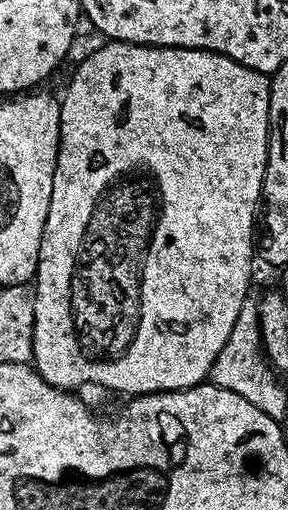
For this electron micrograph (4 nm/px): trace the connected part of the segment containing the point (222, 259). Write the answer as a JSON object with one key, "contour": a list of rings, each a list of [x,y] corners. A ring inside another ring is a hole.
{"contour":[[[106,40],[106,41],[103,41],[103,42],[102,42],[102,43],[101,43],[101,44],[102,44],[102,45],[103,45],[103,46],[102,46],[102,47],[100,47],[100,48],[99,48],[99,50],[94,50],[94,51],[92,51],[92,52],[91,52],[91,54],[90,54],[90,55],[88,55],[88,56],[87,56],[87,58],[86,58],[86,59],[84,59],[84,60],[83,60],[83,62],[82,62],[82,63],[80,63],[80,64],[79,64],[79,66],[78,66],[78,67],[76,67],[76,68],[75,68],[75,70],[74,70],[74,75],[72,75],[72,76],[71,76],[71,78],[70,78],[70,83],[68,83],[68,84],[67,84],[67,86],[66,86],[66,95],[64,95],[64,96],[62,96],[62,95],[61,95],[61,98],[60,98],[60,101],[61,101],[61,104],[62,104],[62,107],[61,107],[61,108],[60,108],[60,136],[59,136],[59,137],[58,137],[58,159],[57,159],[57,160],[56,160],[56,168],[55,168],[55,169],[54,169],[54,175],[53,175],[53,176],[52,176],[52,196],[51,196],[51,197],[50,197],[50,198],[49,198],[49,200],[48,200],[48,201],[47,201],[47,203],[46,203],[46,223],[45,223],[45,224],[44,224],[44,228],[43,228],[43,229],[42,229],[42,231],[40,231],[40,237],[39,237],[39,240],[38,240],[38,268],[37,268],[37,271],[36,271],[36,278],[37,278],[37,277],[38,277],[38,283],[36,283],[36,284],[35,284],[35,283],[33,283],[33,286],[32,286],[32,289],[33,289],[33,292],[34,292],[34,307],[35,307],[35,308],[36,308],[36,324],[35,324],[35,325],[34,325],[34,356],[33,356],[33,359],[32,359],[32,365],[33,365],[33,367],[34,367],[34,369],[35,369],[35,370],[37,370],[37,371],[38,371],[38,374],[39,374],[39,376],[41,376],[41,377],[42,377],[42,378],[43,378],[43,380],[44,380],[44,381],[45,381],[45,382],[47,382],[47,383],[48,383],[48,384],[52,384],[52,385],[53,385],[53,386],[59,386],[59,388],[61,388],[61,389],[62,389],[62,390],[68,390],[68,391],[71,391],[71,392],[74,392],[74,391],[77,391],[77,390],[78,390],[78,389],[79,389],[79,388],[78,388],[78,387],[77,387],[77,386],[103,386],[103,388],[104,388],[104,389],[106,389],[106,390],[119,390],[119,392],[120,392],[120,393],[122,393],[122,394],[126,394],[126,395],[125,395],[125,396],[133,396],[133,395],[136,395],[136,394],[155,394],[155,393],[156,393],[156,392],[160,392],[160,391],[161,391],[161,390],[187,390],[187,389],[188,389],[188,388],[192,388],[192,387],[193,387],[193,386],[198,386],[198,385],[200,385],[200,384],[201,384],[201,382],[204,382],[204,381],[207,381],[207,379],[209,379],[209,377],[210,377],[210,369],[211,369],[211,368],[212,368],[212,364],[213,364],[213,363],[214,363],[214,361],[215,361],[215,360],[216,360],[216,356],[220,356],[220,348],[224,348],[224,344],[225,344],[225,343],[226,343],[226,341],[227,341],[227,340],[228,340],[228,336],[229,336],[229,335],[230,335],[230,333],[231,333],[231,332],[232,332],[232,324],[236,324],[236,316],[237,316],[237,315],[238,315],[238,313],[239,313],[239,312],[240,312],[240,308],[241,308],[241,307],[242,307],[242,305],[243,305],[243,304],[244,304],[244,300],[245,300],[245,299],[246,299],[246,297],[247,297],[247,296],[248,296],[248,291],[249,291],[249,290],[246,290],[246,289],[248,289],[248,288],[249,288],[249,286],[250,286],[250,261],[252,261],[252,260],[253,260],[253,258],[256,258],[256,211],[257,211],[257,210],[258,210],[258,209],[259,209],[259,206],[260,206],[260,199],[261,199],[261,196],[262,196],[262,181],[263,181],[263,180],[264,180],[264,176],[265,176],[265,175],[266,175],[266,147],[267,147],[267,145],[268,145],[268,143],[269,143],[269,141],[270,141],[270,78],[269,78],[269,77],[267,77],[267,75],[264,75],[264,74],[261,74],[261,73],[260,73],[260,72],[256,72],[256,71],[255,71],[255,70],[253,70],[253,69],[252,69],[252,68],[248,68],[248,67],[247,67],[247,66],[245,66],[245,65],[244,65],[244,64],[240,64],[240,63],[239,63],[239,62],[237,62],[237,61],[236,61],[236,60],[232,60],[232,59],[231,59],[231,58],[229,58],[229,57],[228,57],[228,56],[224,56],[224,55],[223,55],[223,54],[217,54],[217,53],[216,53],[216,52],[212,52],[212,51],[211,51],[211,50],[193,50],[193,49],[192,49],[192,48],[168,48],[168,47],[167,47],[167,46],[141,46],[141,45],[140,45],[140,44],[132,44],[132,43],[131,43],[131,42],[111,42],[111,41],[109,41],[109,40]]]}

